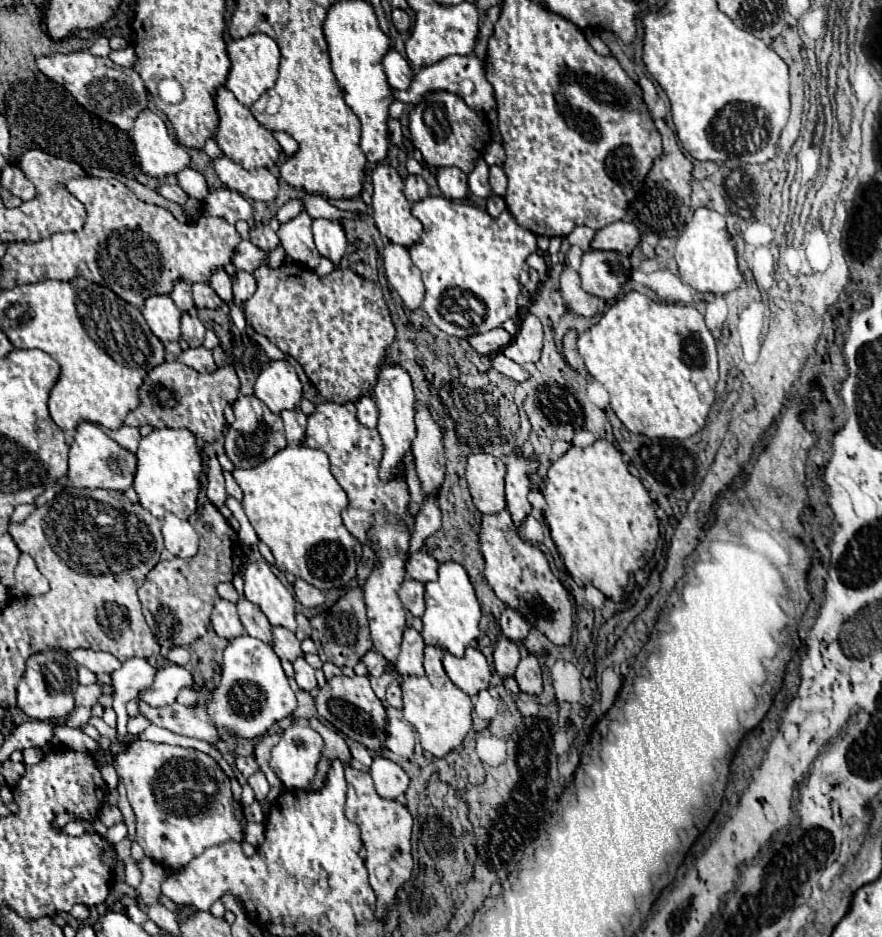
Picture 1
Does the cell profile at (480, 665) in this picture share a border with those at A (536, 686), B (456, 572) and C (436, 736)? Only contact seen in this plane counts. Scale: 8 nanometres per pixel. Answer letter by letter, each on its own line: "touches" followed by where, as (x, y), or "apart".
A: apart
B: touches (456, 656)
C: touches (450, 678)

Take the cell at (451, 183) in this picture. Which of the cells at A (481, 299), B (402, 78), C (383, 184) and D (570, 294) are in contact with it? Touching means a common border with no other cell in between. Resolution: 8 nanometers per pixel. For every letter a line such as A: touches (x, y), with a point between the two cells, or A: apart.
A: touches (453, 199)
B: apart
C: apart
D: apart

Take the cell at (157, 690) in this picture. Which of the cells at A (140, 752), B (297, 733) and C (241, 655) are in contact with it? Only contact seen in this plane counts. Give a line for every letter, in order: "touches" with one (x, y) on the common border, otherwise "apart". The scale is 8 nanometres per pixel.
A: apart
B: apart
C: touches (155, 706)

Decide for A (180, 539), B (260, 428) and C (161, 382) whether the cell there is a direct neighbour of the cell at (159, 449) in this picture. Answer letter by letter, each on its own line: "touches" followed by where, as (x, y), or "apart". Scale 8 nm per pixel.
A: touches (176, 516)
B: apart
C: touches (185, 428)

